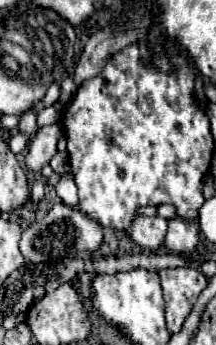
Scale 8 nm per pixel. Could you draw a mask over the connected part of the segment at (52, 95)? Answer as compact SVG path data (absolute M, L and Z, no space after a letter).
M52 83L46 93L46 99L42 99L42 103L38 103L38 107L34 107L34 111L40 111L48 105L54 105L58 101L58 97L60 97L60 83Z

